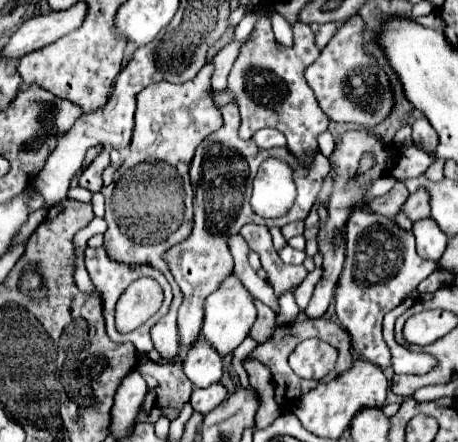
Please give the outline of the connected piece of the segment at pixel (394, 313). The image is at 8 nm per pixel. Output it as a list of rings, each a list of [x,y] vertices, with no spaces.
[[[407,298],[401,306],[391,310],[383,320],[383,336],[385,336],[385,342],[387,342],[387,346],[391,350],[391,356],[393,356],[395,374],[427,374],[429,370],[435,368],[435,360],[431,358],[431,354],[413,352],[409,348],[397,344],[397,340],[393,336],[393,324],[397,320],[397,316],[401,316],[413,304],[415,304],[415,298]]]

